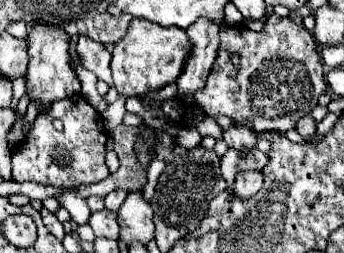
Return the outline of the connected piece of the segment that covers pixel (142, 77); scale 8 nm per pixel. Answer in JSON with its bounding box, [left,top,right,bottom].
[102,19,191,128]

